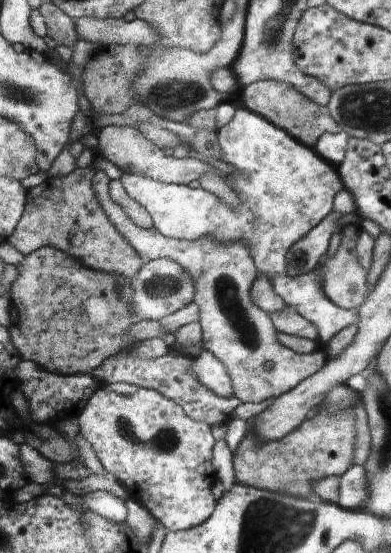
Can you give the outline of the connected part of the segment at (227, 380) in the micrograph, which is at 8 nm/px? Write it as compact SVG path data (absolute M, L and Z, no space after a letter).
M208 350L202 351L196 357L193 370L195 376L218 395L223 398L234 396L231 376L228 375L224 364L219 359L216 359L212 352Z

